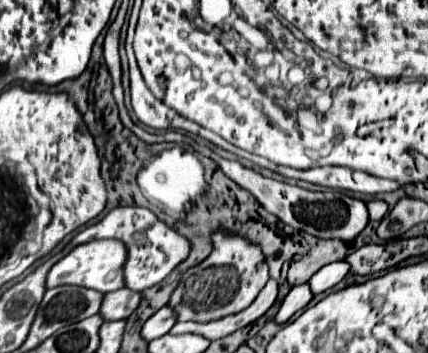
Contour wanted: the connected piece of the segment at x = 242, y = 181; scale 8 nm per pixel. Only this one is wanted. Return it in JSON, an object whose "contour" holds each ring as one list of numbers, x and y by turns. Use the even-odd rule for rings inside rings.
{"contour":[[194,144,194,148,200,154,212,158,220,166,220,170,230,180,234,180,240,188,250,192,258,200,260,206,264,206,268,212,272,212,276,218,280,218,284,224,288,224,288,226,292,226,296,230,308,232,308,234,312,234,316,238,326,238,326,240,338,238,338,240,344,240,344,242,352,242,368,224,366,204,362,200,346,196,344,192,338,192,338,190,310,192,310,190,304,190,304,188,298,188,298,186,292,186,292,184,286,184,286,182,280,182,280,180,274,180,274,178,264,178,258,172,254,172,250,168,244,168,236,160,220,158,218,154,214,154,212,150,208,150,204,146]]}

